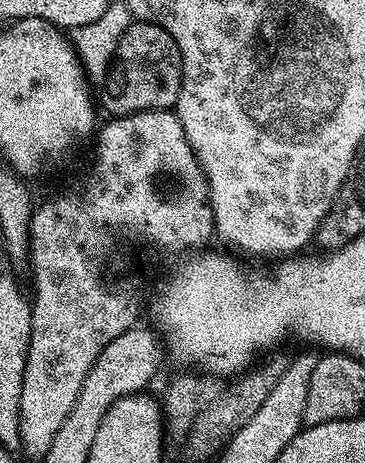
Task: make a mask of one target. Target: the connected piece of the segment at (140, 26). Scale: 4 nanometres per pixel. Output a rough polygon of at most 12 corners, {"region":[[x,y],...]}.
{"region":[[130,20],[109,66],[109,115],[172,110],[181,52]]}

